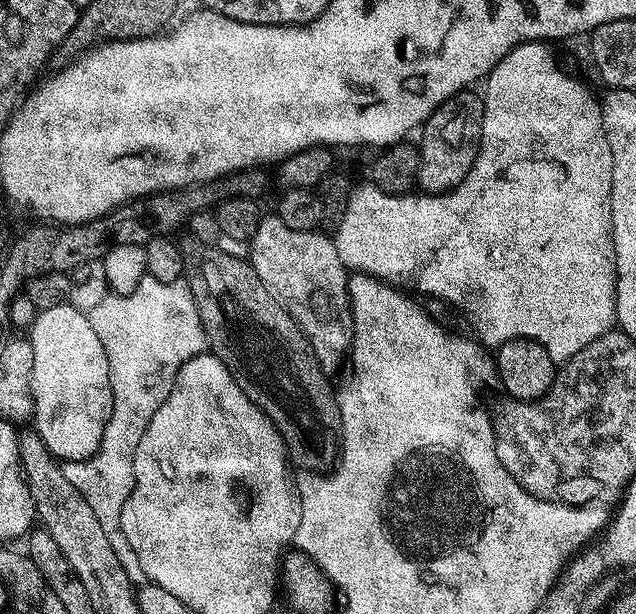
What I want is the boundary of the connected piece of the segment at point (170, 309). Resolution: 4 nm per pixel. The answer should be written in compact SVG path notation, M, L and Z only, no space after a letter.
M145 276L137 284L137 289L125 297L107 295L90 310L90 318L102 347L105 348L106 359L109 361L109 383L112 387L112 410L105 431L101 437L101 443L92 457L84 461L63 462L64 474L74 487L94 507L94 515L98 515L98 523L106 531L110 539L110 547L114 547L114 555L118 555L118 563L126 571L126 575L133 583L145 580L142 567L138 563L138 555L134 547L126 539L126 535L120 529L120 516L122 507L134 487L134 451L138 451L138 439L142 439L142 431L150 427L154 419L154 411L166 403L166 395L170 395L172 385L176 382L178 371L191 357L197 357L205 352L206 338L204 328L200 322L200 316L196 310L196 304L192 293L188 290L183 280L156 281L154 278Z

